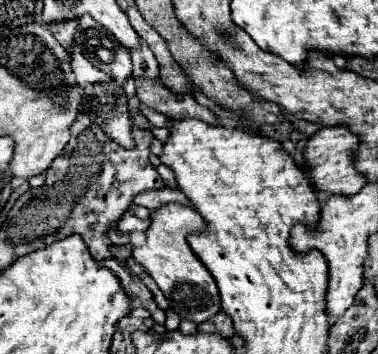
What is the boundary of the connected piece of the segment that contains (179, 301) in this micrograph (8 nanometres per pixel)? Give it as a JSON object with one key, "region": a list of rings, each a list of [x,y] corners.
{"region":[[[167,203],[151,213],[151,225],[147,229],[147,241],[141,247],[133,249],[133,259],[145,267],[145,271],[153,277],[157,287],[169,301],[169,307],[181,317],[201,323],[219,313],[219,289],[215,279],[205,269],[205,265],[197,259],[187,243],[189,233],[199,233],[205,227],[203,217],[189,205]]]}

